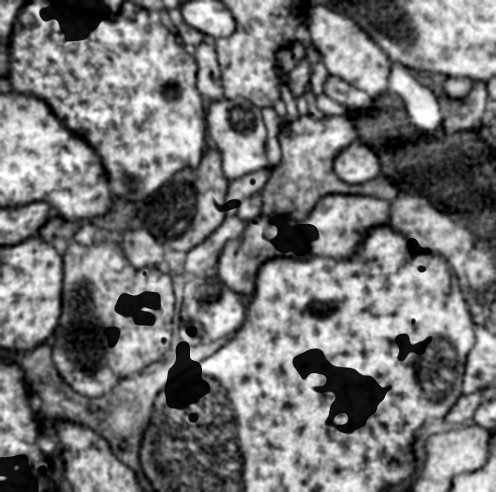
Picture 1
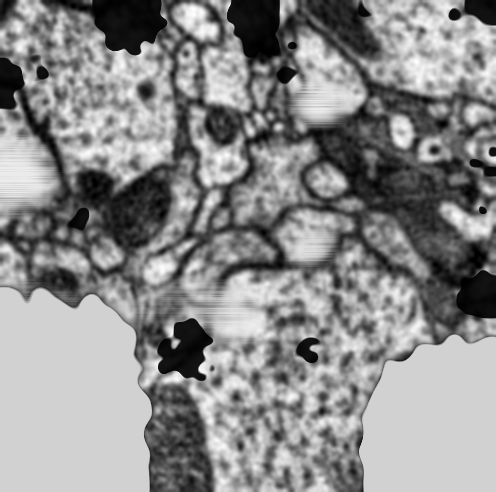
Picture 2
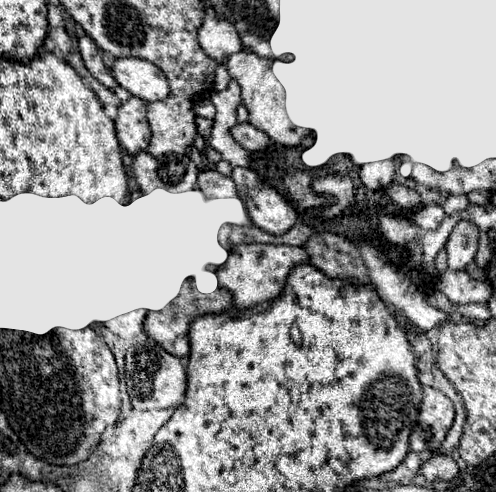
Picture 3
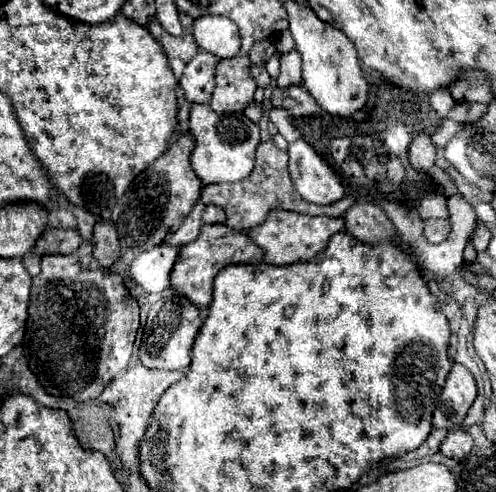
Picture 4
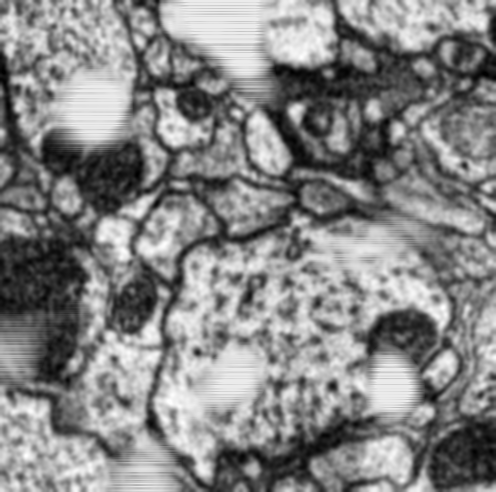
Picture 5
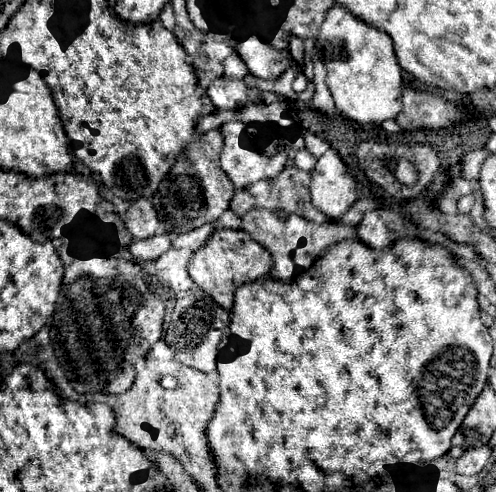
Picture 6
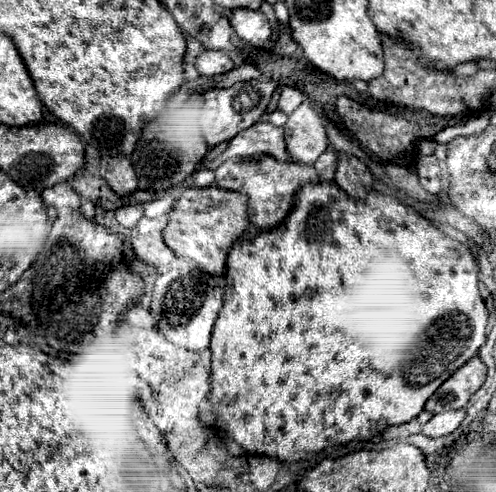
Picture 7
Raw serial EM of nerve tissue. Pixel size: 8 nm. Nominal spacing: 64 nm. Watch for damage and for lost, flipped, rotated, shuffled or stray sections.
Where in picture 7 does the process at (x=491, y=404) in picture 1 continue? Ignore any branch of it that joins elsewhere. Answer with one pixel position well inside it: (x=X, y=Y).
(x=443, y=423)

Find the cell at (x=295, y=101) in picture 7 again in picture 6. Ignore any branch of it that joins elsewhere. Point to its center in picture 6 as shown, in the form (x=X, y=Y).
(x=314, y=145)

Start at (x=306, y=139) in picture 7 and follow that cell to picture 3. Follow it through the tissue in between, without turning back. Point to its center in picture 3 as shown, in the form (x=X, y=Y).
(x=270, y=210)

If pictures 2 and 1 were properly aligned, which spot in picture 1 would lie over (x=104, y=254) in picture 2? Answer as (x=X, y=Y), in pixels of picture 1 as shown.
(x=136, y=249)

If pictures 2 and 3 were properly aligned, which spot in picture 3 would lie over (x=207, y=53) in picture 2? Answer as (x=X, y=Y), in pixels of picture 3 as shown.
(x=152, y=106)

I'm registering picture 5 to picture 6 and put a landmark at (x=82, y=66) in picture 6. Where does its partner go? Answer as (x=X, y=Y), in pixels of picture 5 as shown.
(x=33, y=33)

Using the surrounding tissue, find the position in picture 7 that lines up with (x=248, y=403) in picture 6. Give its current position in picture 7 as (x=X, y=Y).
(x=235, y=379)

